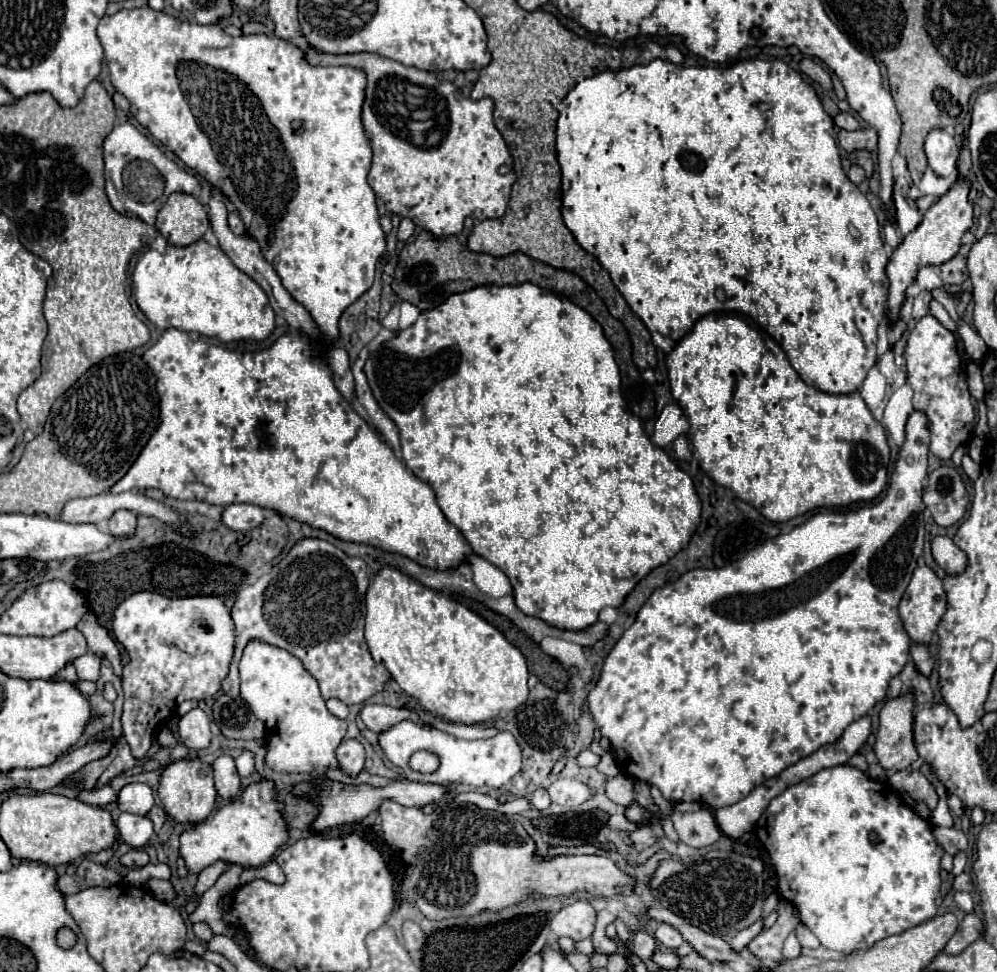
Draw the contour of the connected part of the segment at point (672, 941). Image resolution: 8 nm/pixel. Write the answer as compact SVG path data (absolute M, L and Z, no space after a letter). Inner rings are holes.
M658 925L658 929L654 931L654 939L660 943L660 945L664 945L664 947L668 947L668 949L678 949L682 943L684 943L684 939L682 939L682 935L674 929L674 927L670 927L670 925Z

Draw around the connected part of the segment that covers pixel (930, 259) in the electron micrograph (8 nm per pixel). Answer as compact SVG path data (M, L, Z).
M958 177L946 195L942 195L922 217L922 223L916 231L904 237L900 247L892 253L890 263L886 267L888 279L890 279L890 293L888 293L888 305L890 305L890 319L896 321L900 307L904 303L904 291L916 281L916 273L924 265L942 265L944 261L952 259L958 253L962 235L972 227L972 203L968 199L970 193L970 181L966 177Z

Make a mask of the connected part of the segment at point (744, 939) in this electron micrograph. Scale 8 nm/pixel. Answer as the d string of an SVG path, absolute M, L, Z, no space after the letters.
M756 921L752 927L740 931L740 933L738 933L734 939L730 939L728 943L730 943L730 947L734 947L734 951L740 951L740 949L746 947L746 945L750 943L750 939L756 937L760 931L762 931L762 921Z

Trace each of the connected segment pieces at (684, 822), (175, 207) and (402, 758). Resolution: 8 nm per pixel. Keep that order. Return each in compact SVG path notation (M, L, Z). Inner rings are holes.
M700 809L696 813L680 813L672 815L672 823L682 843L690 847L708 847L718 841L720 829L716 825L714 815L708 809Z
M172 193L164 207L158 211L156 229L168 241L168 245L188 247L202 239L210 227L208 213L202 203L186 193Z
M402 721L392 729L380 733L380 747L384 749L386 757L392 765L400 767L410 781L418 783L456 783L456 785L470 785L470 787L494 787L500 789L512 781L512 777L520 771L520 747L516 739L508 731L500 731L492 739L478 739L478 741L462 741L444 731L420 727L412 721ZM426 749L440 759L440 767L434 773L418 773L414 771L408 761L412 753Z

